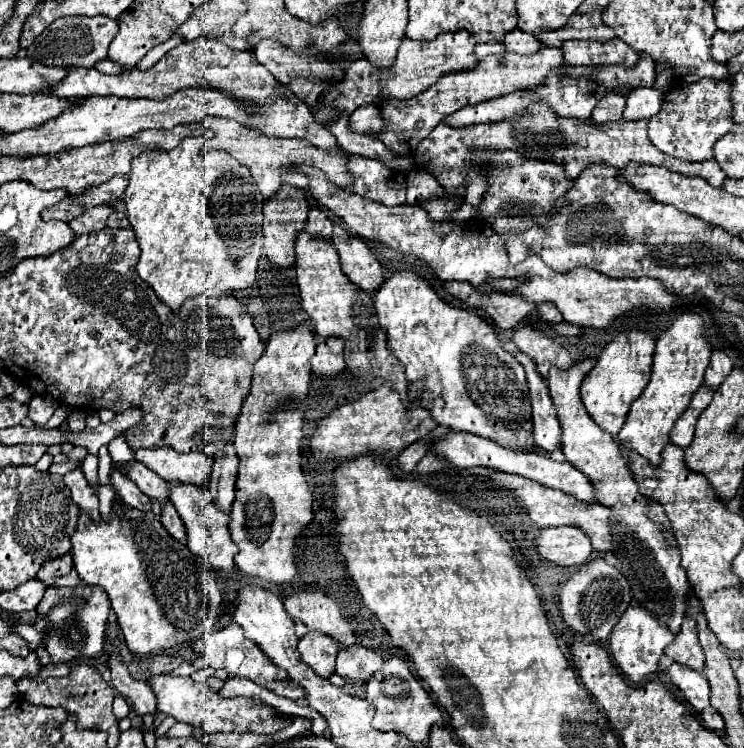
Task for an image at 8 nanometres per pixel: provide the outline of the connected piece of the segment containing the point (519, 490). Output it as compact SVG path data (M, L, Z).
M468 469L468 471L460 471L460 473L470 473L470 475L480 475L480 477L488 477L492 479L498 487L516 491L516 495L522 499L522 505L528 509L530 519L534 525L538 527L556 527L556 525L578 525L586 531L586 535L590 535L592 539L592 547L594 551L612 551L614 549L614 541L612 541L612 525L610 525L610 507L604 505L592 505L592 503L582 503L558 489L550 489L544 487L536 481L530 481L526 477L518 477L518 475L508 475L508 473L500 473L500 471L492 471L492 469Z

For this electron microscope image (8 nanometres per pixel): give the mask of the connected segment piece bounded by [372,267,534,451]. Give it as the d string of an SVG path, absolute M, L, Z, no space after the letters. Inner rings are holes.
M406 267L390 269L386 281L374 291L372 301L380 327L386 329L388 345L406 369L406 379L424 379L424 393L420 395L420 403L430 409L432 417L440 425L446 425L452 431L466 431L498 439L496 443L506 447L520 447L520 451L532 451L532 431L528 429L530 397L524 369L510 353L500 347L496 333L488 321L484 321L472 311L448 305L444 299L438 297L438 293L424 277L420 277L414 269Z

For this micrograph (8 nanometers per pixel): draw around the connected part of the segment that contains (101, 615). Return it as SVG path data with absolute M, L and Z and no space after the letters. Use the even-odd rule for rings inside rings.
M80 583L78 587L48 587L42 601L36 607L38 615L42 615L50 625L46 627L48 635L46 635L46 651L50 653L52 661L66 661L66 663L74 663L74 661L84 661L90 657L96 657L102 649L102 641L104 641L104 625L110 613L110 601L108 595L104 593L102 587L98 585L86 585ZM74 595L80 595L82 599L86 599L84 607L72 605L72 603L62 603L58 605L58 601L66 601Z

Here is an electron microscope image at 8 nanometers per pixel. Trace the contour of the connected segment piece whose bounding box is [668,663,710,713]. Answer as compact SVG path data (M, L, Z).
M672 663L668 667L668 675L672 685L676 685L684 693L684 697L698 713L710 705L710 685L702 673L680 663Z

